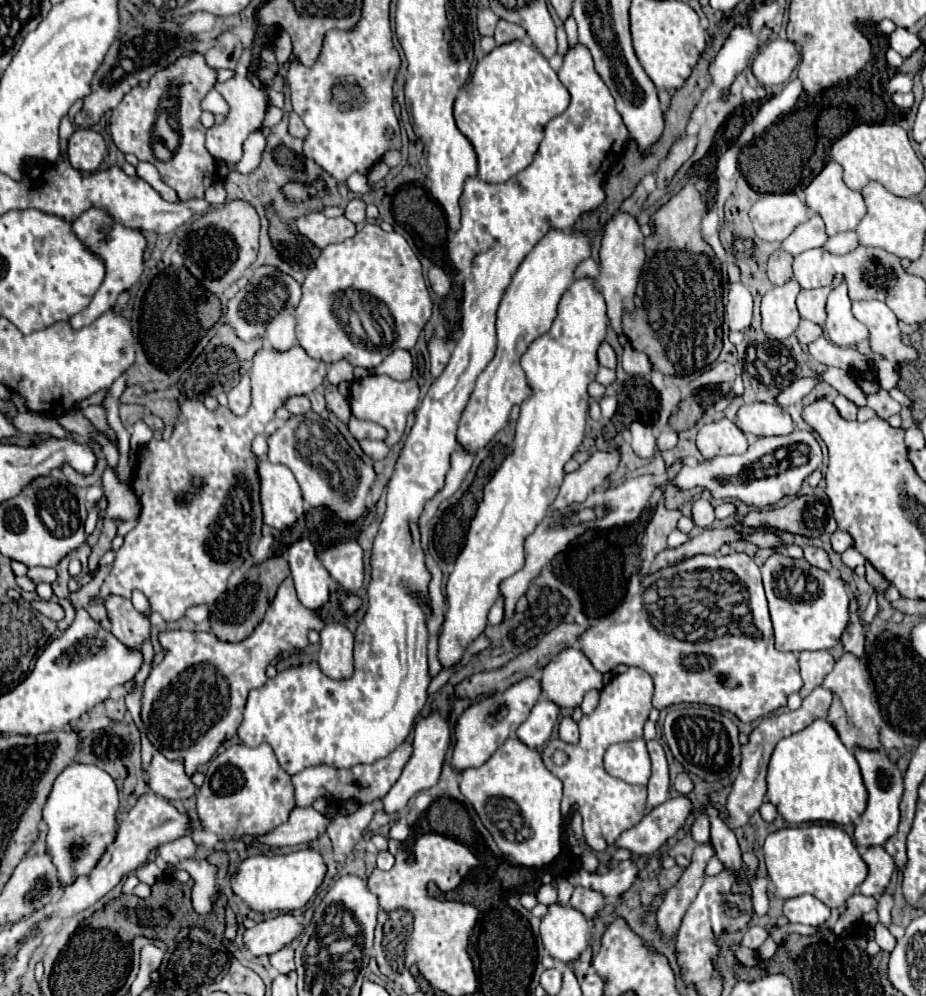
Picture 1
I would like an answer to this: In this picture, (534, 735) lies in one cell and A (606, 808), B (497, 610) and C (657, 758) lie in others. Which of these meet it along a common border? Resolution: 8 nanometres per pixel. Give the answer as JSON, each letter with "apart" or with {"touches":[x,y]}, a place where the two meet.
{"A":{"touches":[547,742]},"B":"apart","C":"apart"}

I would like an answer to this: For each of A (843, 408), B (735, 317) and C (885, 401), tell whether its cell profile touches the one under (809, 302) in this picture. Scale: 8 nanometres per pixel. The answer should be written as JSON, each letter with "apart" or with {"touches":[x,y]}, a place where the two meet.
{"A":"apart","B":"apart","C":"apart"}

